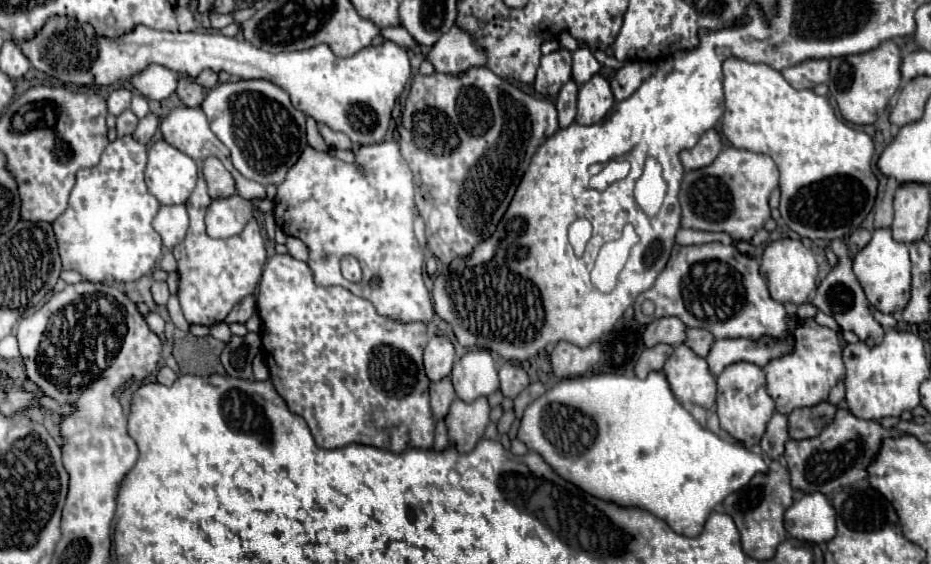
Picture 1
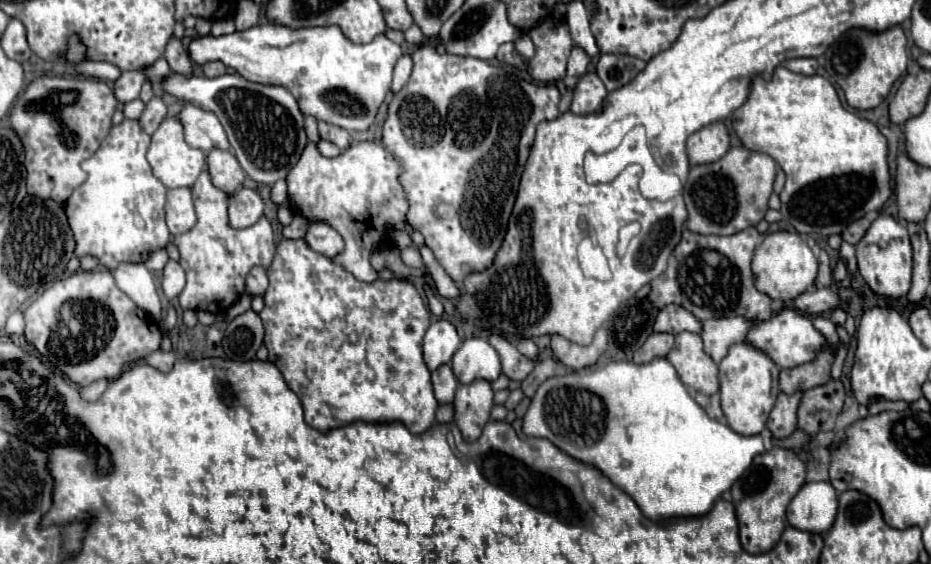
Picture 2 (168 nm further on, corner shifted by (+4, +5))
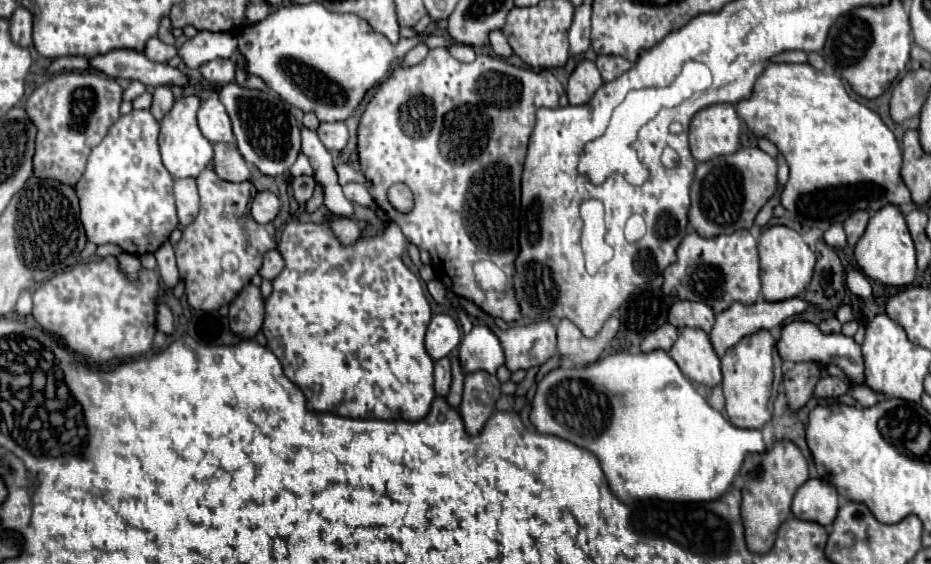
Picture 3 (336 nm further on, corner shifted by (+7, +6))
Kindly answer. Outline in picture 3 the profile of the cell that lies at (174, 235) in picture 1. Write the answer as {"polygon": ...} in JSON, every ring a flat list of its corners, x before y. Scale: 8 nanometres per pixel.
{"polygon":[[182,178,174,180,174,198,176,198,176,210,180,226,192,224,198,212,198,190,194,178]]}

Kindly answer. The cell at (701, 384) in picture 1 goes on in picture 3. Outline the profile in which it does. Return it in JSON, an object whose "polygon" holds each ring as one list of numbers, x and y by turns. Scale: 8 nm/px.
{"polygon":[[682,328,668,354,672,360,676,360,676,364,680,364,680,368,684,368,684,376,688,376,688,380,706,384,710,388,722,382,720,360,704,330]]}

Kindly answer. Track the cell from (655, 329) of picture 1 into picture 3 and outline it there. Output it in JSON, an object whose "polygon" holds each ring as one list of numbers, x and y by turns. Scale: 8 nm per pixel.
{"polygon":[[676,300,668,310,668,322,676,328,700,328,704,332,710,332,714,326,714,312,706,304,700,302,684,302]]}

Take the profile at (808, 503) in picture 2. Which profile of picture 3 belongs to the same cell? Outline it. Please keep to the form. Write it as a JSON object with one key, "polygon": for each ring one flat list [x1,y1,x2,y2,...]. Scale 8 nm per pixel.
{"polygon":[[822,478,806,480,792,498,792,514,800,520,830,526,838,514,836,488]]}

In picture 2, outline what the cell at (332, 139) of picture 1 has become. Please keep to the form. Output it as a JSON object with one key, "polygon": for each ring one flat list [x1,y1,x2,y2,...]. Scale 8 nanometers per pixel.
{"polygon":[[325,121,319,123,319,135,321,135,321,139,327,139,327,141,335,143,339,149,347,149,351,145,351,141,353,141,349,131,345,131,345,129,337,127,337,125,329,125]]}

